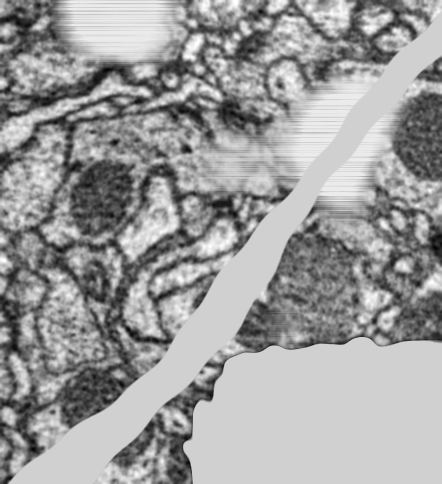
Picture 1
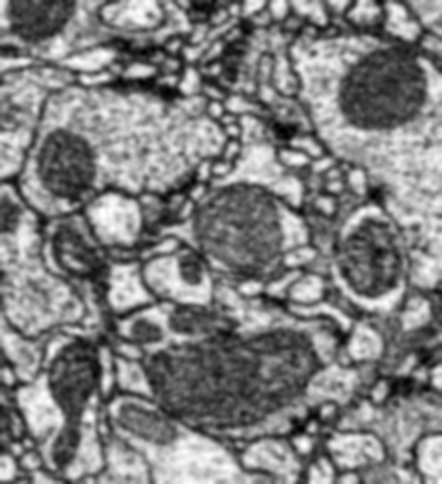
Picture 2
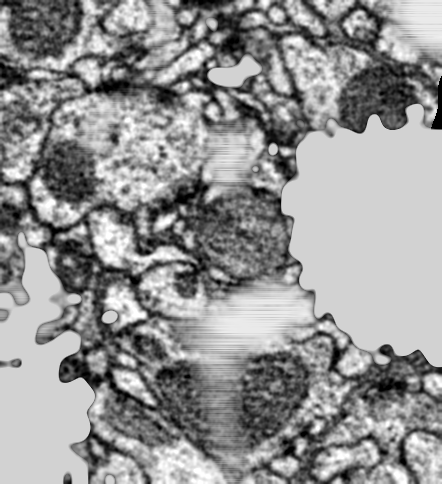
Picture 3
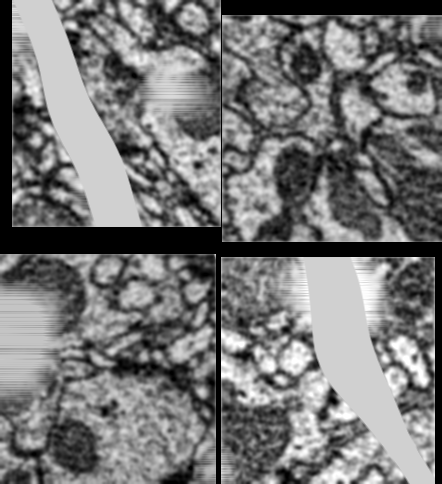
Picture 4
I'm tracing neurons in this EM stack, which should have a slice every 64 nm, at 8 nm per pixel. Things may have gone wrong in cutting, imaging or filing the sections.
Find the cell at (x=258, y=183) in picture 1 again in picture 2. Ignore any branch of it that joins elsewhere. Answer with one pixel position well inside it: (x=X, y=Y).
(x=220, y=168)

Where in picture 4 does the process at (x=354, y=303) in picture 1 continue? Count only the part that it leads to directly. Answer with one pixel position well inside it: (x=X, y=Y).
(x=252, y=272)

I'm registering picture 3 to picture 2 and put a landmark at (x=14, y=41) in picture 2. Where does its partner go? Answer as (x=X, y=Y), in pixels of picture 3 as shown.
(x=20, y=53)

